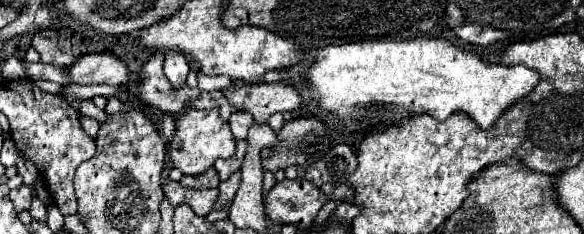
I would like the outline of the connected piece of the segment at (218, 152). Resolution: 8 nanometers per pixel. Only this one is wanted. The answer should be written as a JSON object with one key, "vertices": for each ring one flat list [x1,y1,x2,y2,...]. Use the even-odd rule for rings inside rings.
{"vertices":[[187,110,181,114,175,122,175,136,169,144,171,164,179,168,183,174,201,174,217,158,231,158,235,154,235,138,229,130,229,124,219,118,219,112,207,112,207,110]]}

